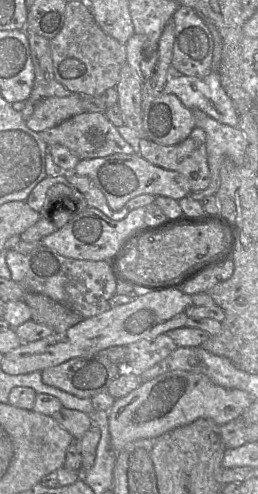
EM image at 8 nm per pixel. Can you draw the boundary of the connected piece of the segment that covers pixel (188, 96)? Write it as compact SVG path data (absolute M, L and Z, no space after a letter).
M170 66L162 92L175 94L190 110L201 110L219 123L239 128L235 105L223 89L217 72L197 78L185 76Z

